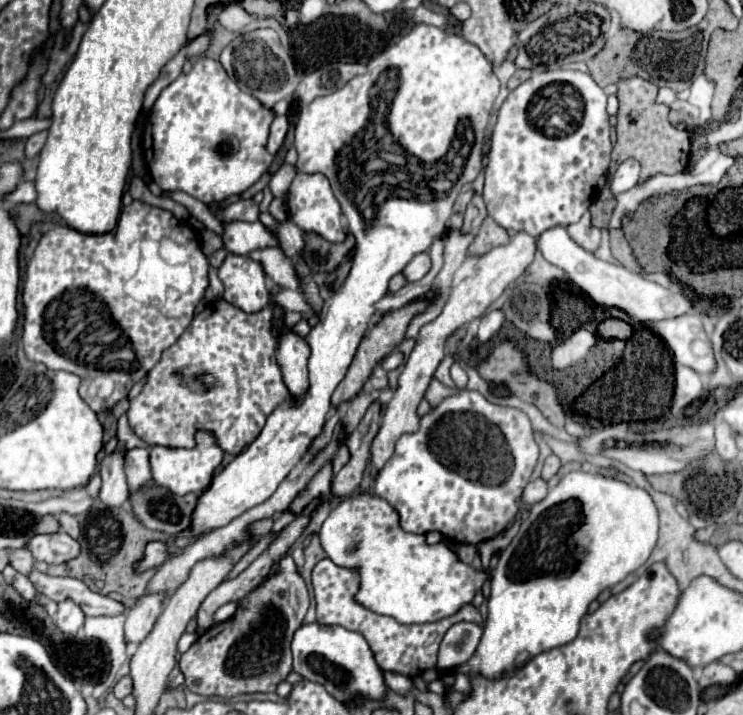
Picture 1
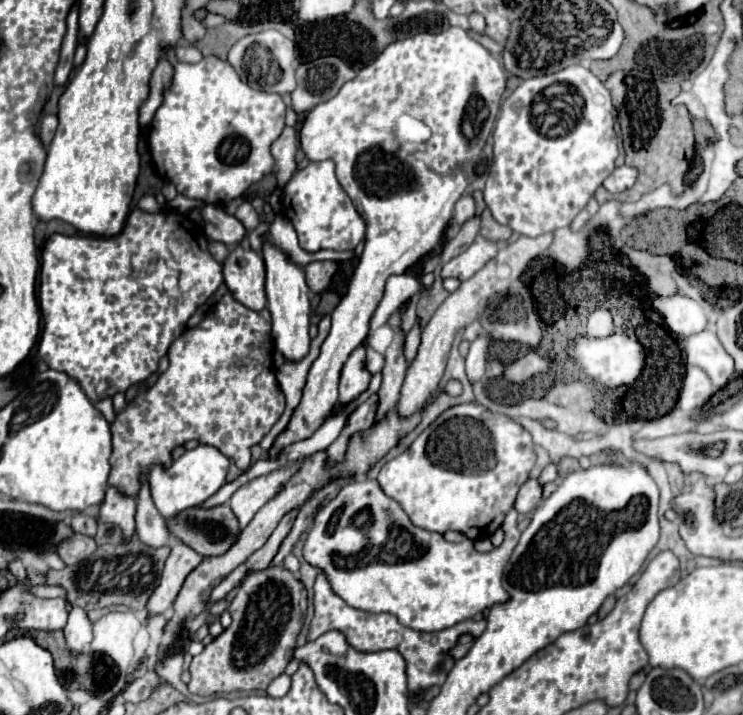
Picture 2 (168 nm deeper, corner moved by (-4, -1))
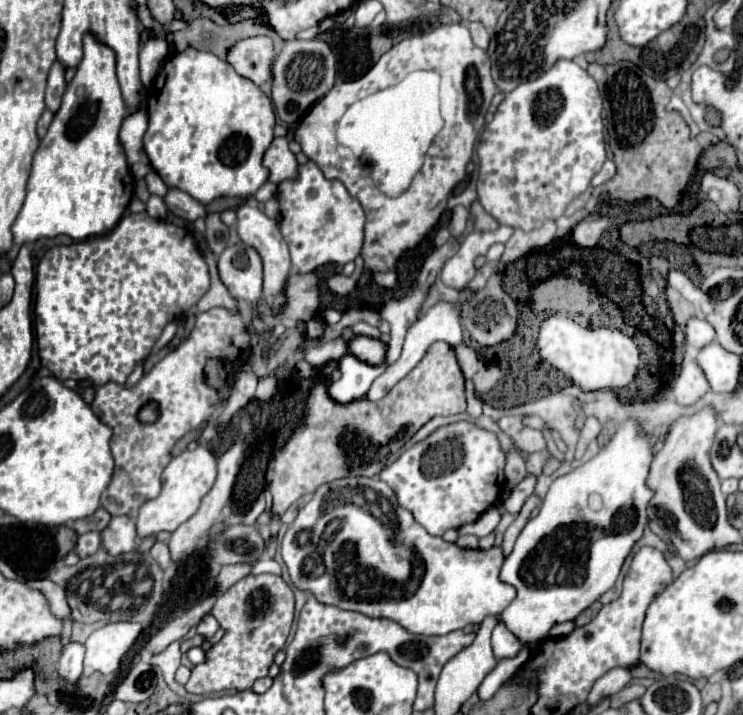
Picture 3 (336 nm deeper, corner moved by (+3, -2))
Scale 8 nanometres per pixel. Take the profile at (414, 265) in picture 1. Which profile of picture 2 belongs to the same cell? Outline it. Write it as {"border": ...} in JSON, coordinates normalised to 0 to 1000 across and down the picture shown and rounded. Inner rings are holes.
{"border":[[[646,327],[635,338],[633,347],[627,347],[622,355],[608,361],[595,372],[595,389],[616,389],[616,392],[630,392],[635,389],[665,355],[670,352],[670,341],[649,333]]]}

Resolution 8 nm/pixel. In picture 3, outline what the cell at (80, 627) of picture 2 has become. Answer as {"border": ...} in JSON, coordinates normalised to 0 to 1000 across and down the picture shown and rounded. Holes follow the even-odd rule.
{"border":[[[87,897],[85,899],[85,916],[79,924],[79,944],[93,952],[101,955],[109,941],[112,941],[112,916],[114,916],[114,902],[106,897]]]}

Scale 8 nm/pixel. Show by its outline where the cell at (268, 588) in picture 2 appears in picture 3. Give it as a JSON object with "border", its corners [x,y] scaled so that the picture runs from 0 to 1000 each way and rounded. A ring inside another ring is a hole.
{"border":[[[332,804],[306,824],[284,852],[303,888],[289,899],[273,927],[257,936],[249,964],[262,972],[292,969],[300,964],[338,964],[338,958],[359,947],[373,910],[381,908],[394,871],[394,824],[376,804]]]}

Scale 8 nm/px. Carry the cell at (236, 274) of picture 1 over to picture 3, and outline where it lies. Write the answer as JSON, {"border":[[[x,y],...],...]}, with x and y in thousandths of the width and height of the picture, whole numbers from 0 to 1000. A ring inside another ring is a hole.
{"border":[[[327,340],[306,345],[295,357],[295,385],[319,421],[346,424],[351,418],[351,362],[341,345]]]}

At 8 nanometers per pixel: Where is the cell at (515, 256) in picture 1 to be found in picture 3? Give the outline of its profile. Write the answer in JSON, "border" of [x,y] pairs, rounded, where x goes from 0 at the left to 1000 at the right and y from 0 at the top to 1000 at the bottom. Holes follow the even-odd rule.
{"border":[[[736,309],[728,320],[720,320],[720,323],[699,323],[693,320],[693,326],[688,329],[688,334],[680,340],[680,354],[674,357],[672,362],[672,373],[669,373],[669,382],[677,382],[680,371],[701,362],[704,357],[709,357],[712,351],[717,348],[725,348],[725,345],[734,345],[744,337],[747,331],[747,312],[744,309]]]}

